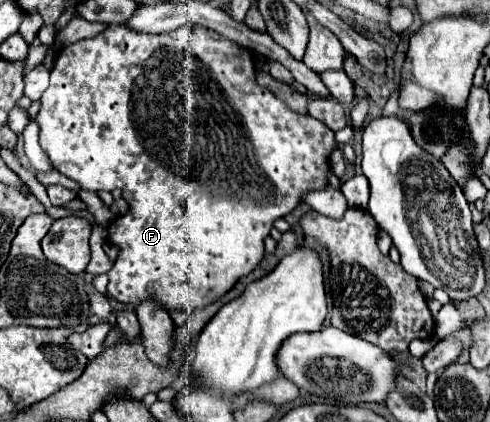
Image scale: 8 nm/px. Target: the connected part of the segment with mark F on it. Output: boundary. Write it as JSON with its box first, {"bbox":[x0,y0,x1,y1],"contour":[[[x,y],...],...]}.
{"bbox":[34,23,336,313],"contour":[[[186,23],[170,33],[160,35],[134,33],[130,29],[124,29],[122,25],[110,25],[96,37],[72,43],[58,53],[50,71],[50,85],[40,101],[42,109],[34,117],[34,121],[40,127],[40,147],[50,157],[52,165],[62,175],[80,183],[80,187],[86,191],[112,192],[120,189],[122,197],[130,205],[128,213],[124,217],[116,217],[108,227],[108,239],[120,247],[118,259],[108,271],[108,293],[120,303],[138,305],[146,297],[152,297],[166,309],[186,309],[188,313],[214,303],[226,291],[230,291],[240,277],[246,277],[260,263],[260,259],[264,257],[264,239],[270,235],[272,223],[288,215],[300,203],[300,195],[304,191],[322,189],[328,185],[328,155],[336,147],[334,133],[322,121],[310,115],[294,113],[272,91],[260,87],[256,83],[254,55],[250,49],[202,25]]]}

